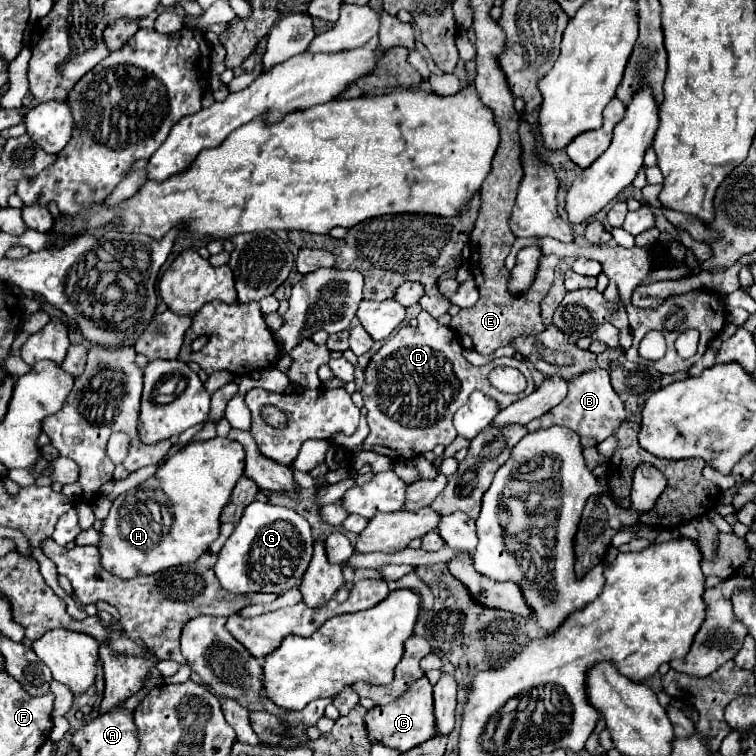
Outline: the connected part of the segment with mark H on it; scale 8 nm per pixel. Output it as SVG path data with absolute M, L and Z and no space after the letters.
M228 438L196 440L166 460L152 478L120 494L102 526L100 562L120 578L194 562L216 540L220 512L244 474L244 448Z

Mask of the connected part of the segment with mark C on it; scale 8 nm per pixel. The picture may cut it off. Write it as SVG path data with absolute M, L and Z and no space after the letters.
M424 676L420 682L414 682L406 694L396 698L396 702L386 706L376 706L366 714L366 726L370 732L370 740L384 742L386 746L398 748L406 752L436 734L436 718L434 718L434 698L432 698L432 684Z

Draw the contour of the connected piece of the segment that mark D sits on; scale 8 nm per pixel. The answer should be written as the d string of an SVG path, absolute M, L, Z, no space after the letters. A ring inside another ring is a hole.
M426 310L418 314L418 326L402 326L370 360L366 380L362 386L364 406L368 410L370 436L364 450L374 450L390 458L414 458L432 450L436 444L448 446L454 440L452 416L464 406L472 392L480 390L498 402L504 410L512 402L532 394L534 380L524 362L516 358L494 358L490 364L478 368L462 356L462 344L454 330L440 326ZM496 366L514 366L528 378L528 388L520 394L504 394L488 382L488 372Z

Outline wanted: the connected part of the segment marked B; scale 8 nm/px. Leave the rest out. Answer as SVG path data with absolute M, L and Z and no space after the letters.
M596 368L596 370L584 372L578 378L568 380L568 384L570 384L568 386L568 396L556 408L548 410L544 416L526 424L526 428L530 432L538 430L538 428L550 428L554 424L562 424L562 426L568 426L570 430L578 432L580 440L582 440L582 446L588 448L588 446L596 446L602 440L606 440L608 436L612 436L616 432L616 428L626 420L624 402L620 400L620 396L612 388L610 374L606 370Z

